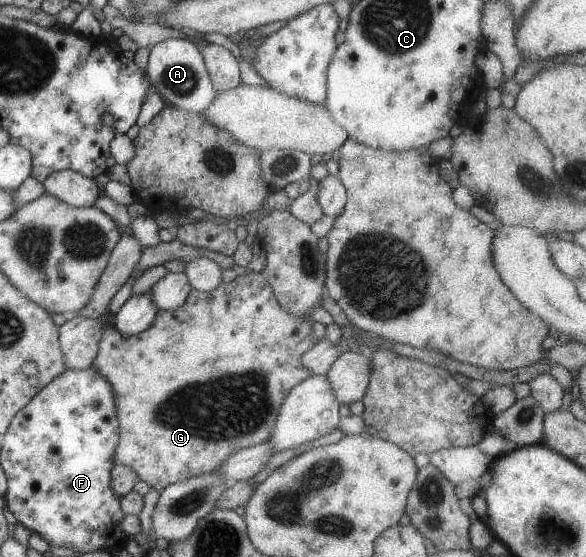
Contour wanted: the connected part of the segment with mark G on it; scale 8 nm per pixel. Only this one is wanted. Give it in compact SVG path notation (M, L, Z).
M258 268L249 275L237 276L233 281L222 281L210 292L191 289L180 306L174 310L157 310L153 323L146 330L125 337L125 339L122 339L121 334L108 323L109 316L111 315L106 311L99 318L102 323L102 332L92 366L108 381L114 395L119 435L111 461L113 465L121 464L133 469L139 480L145 481L159 493L165 489L165 486L173 482L185 481L217 469L220 463L234 451L265 442L270 437L270 430L274 427L283 398L294 385L310 375L308 369L302 366L300 357L316 344L316 339L311 333L311 321L303 316L294 316L282 308L277 303L266 277Z

